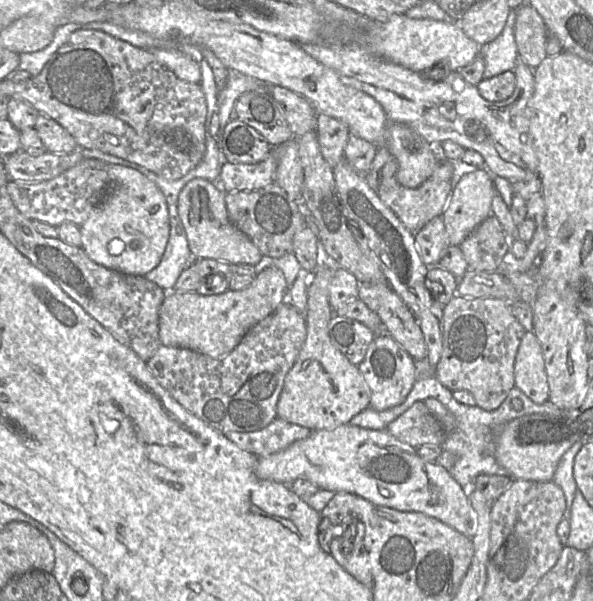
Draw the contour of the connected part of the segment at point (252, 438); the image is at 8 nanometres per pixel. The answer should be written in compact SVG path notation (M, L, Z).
M275 418L266 427L253 432L227 432L224 436L240 449L258 458L279 452L295 441L308 437L311 430L307 427Z

